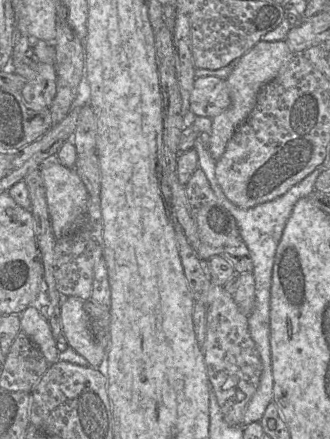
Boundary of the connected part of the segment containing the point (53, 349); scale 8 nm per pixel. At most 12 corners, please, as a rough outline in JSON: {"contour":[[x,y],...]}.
{"contour":[[34,306],[20,314],[21,331],[48,363],[60,351],[49,320]]}

